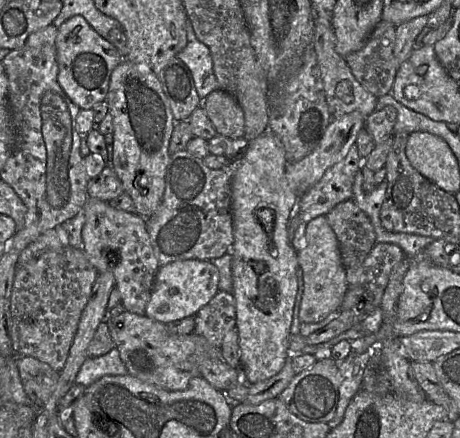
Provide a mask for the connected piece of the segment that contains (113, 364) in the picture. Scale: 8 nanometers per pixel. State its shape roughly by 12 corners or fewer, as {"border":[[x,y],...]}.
{"border":[[114,347],[87,358],[75,382],[87,387],[128,371]]}

